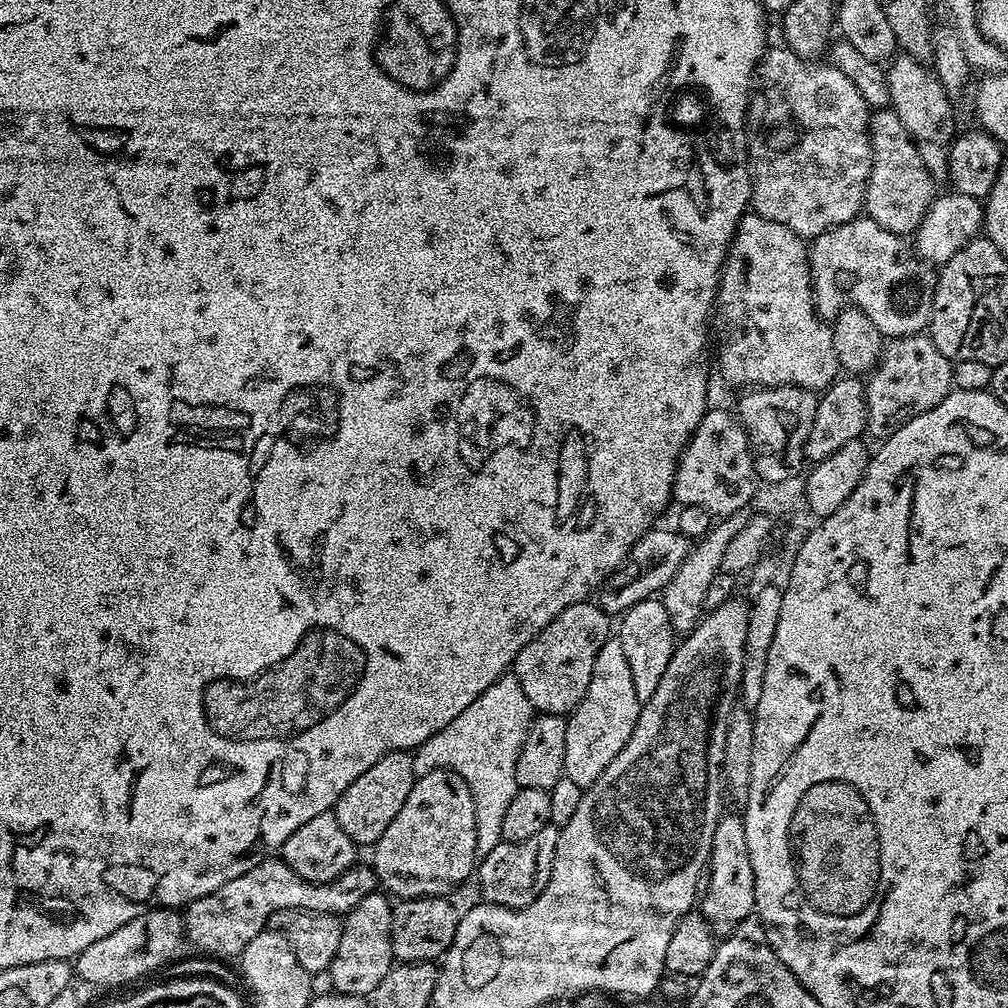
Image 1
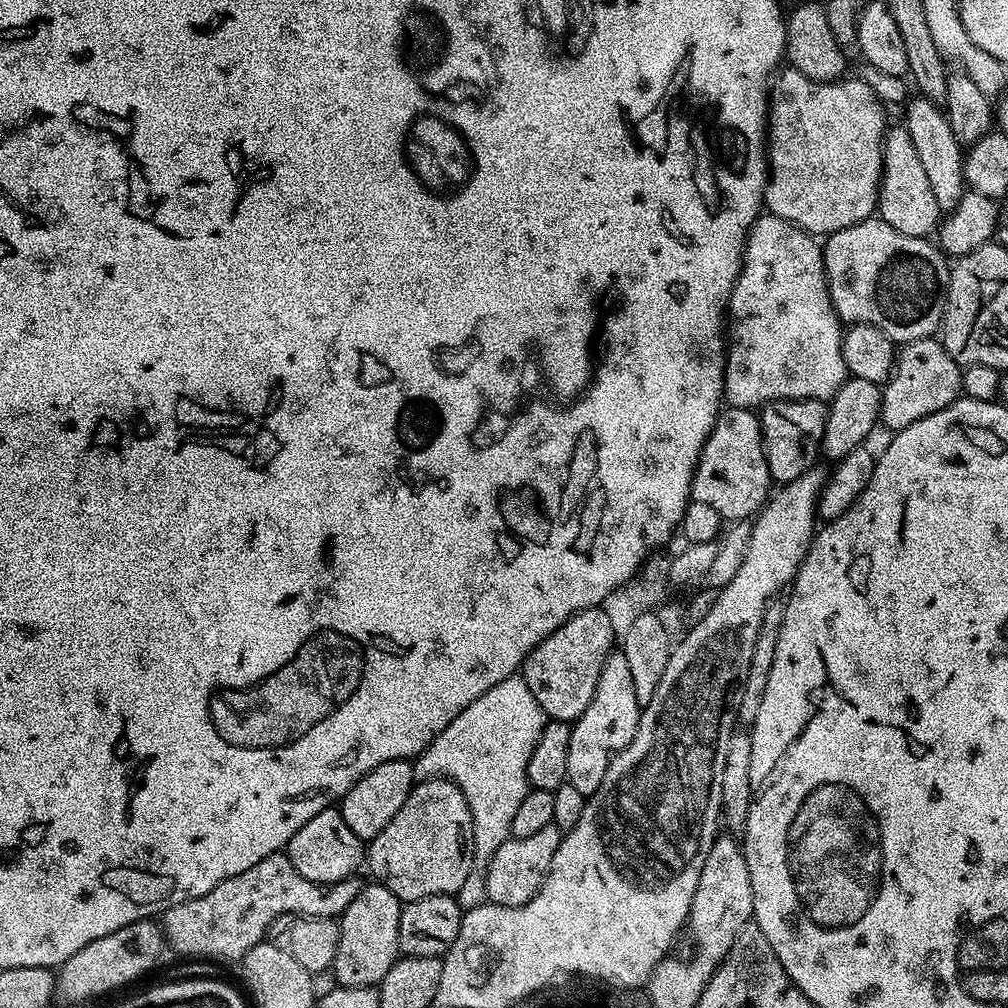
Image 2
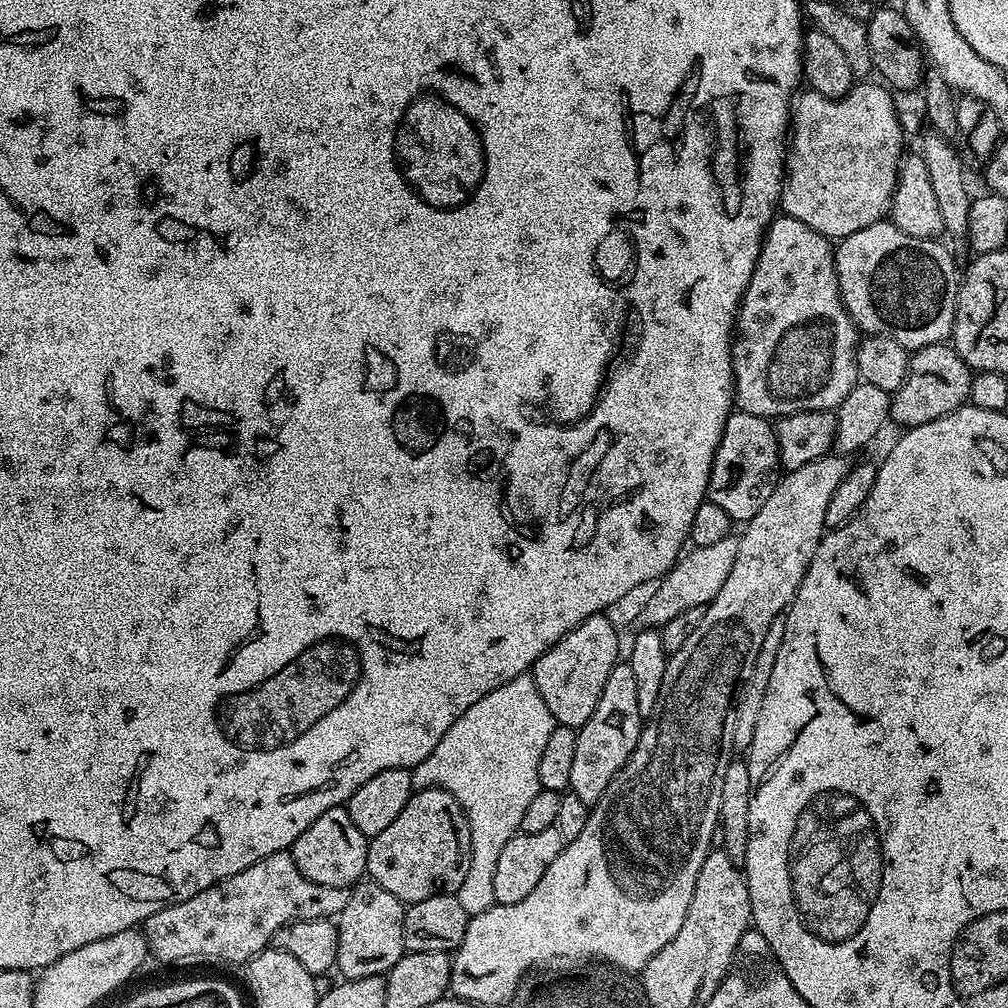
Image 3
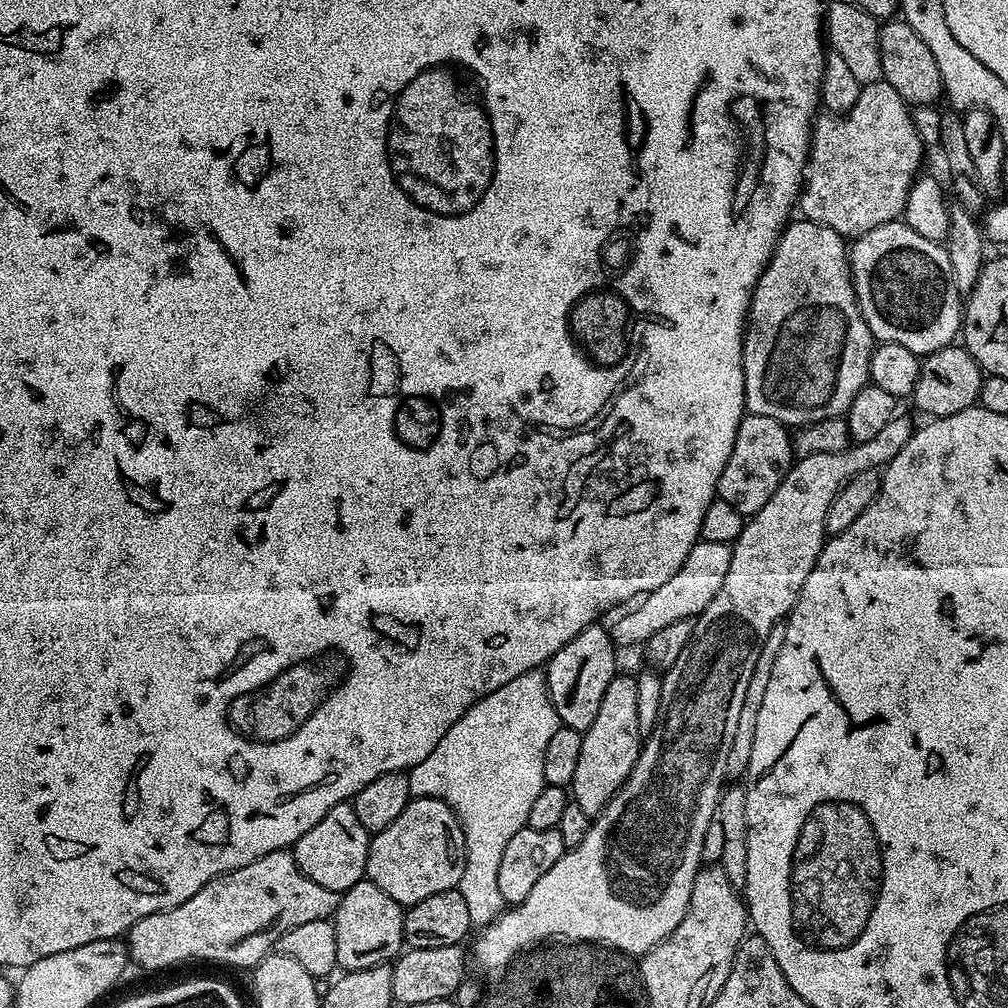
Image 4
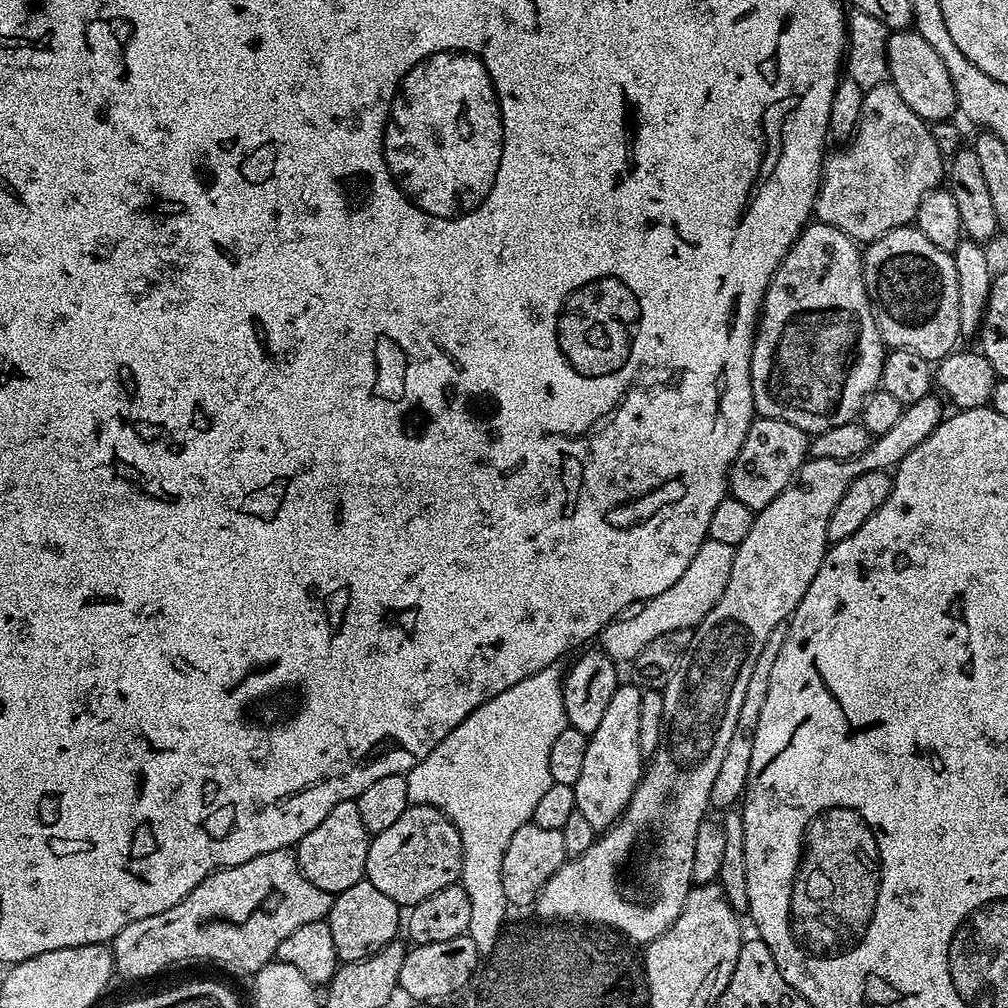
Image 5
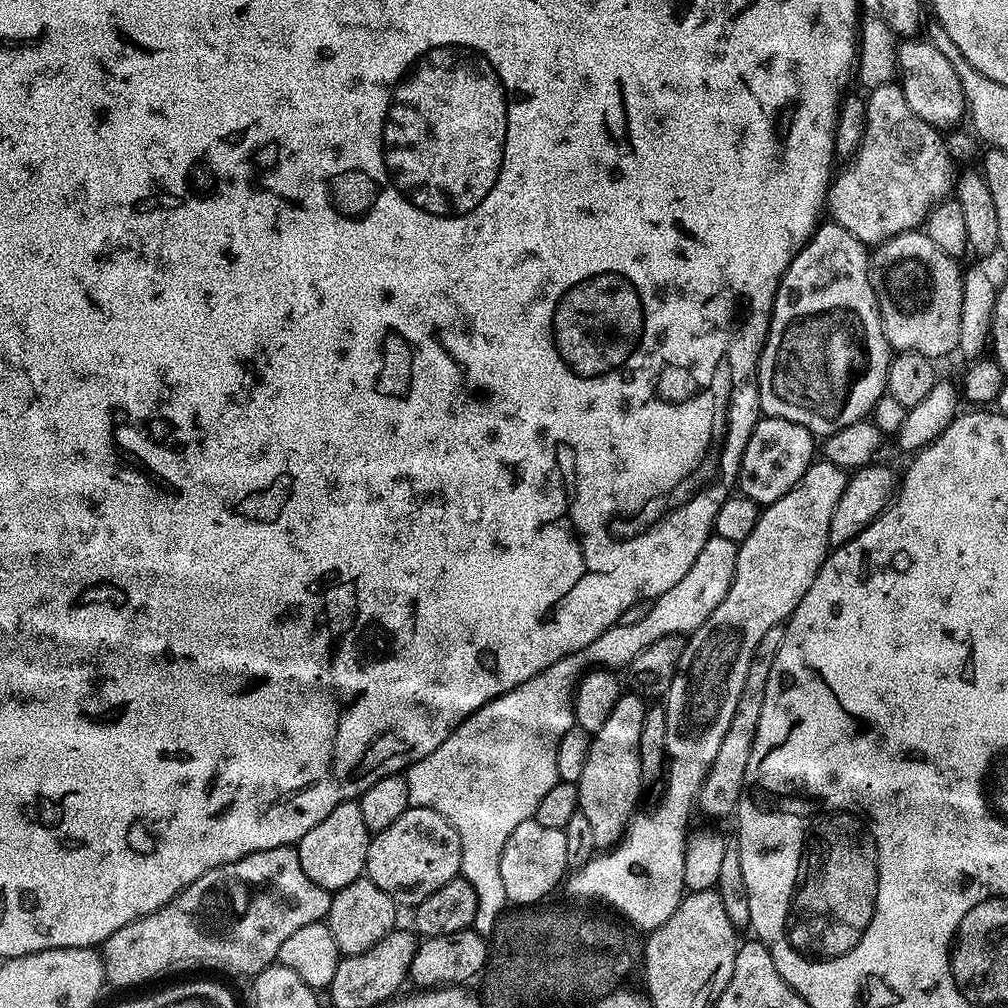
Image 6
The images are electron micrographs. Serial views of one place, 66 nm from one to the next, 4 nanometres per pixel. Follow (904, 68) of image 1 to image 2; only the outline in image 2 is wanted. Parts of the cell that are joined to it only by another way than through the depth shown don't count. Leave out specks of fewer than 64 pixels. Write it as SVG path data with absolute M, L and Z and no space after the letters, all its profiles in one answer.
M923 98L915 99L907 101L902 124L907 128L910 138L914 142L914 151L918 153L918 159L922 162L934 198L938 198L941 213L947 214L954 210L954 206L958 206L958 202L966 191L964 183L965 149L962 147L961 140L954 138L954 130L950 130L948 113L944 108L934 101Z

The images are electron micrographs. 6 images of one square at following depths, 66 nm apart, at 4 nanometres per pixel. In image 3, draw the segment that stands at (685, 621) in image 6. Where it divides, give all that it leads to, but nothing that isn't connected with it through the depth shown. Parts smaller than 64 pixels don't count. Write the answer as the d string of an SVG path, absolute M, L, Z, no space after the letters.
M731 535L722 538L716 545L693 547L685 551L677 560L675 568L671 568L655 585L656 593L649 598L648 605L640 612L641 625L661 626L684 610L706 606L712 601L730 576L731 567L737 560L738 544L739 539Z

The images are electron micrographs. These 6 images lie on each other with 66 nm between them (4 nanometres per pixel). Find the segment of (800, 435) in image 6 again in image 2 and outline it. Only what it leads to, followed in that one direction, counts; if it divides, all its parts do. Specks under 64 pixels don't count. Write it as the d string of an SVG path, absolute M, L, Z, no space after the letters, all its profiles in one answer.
M725 407L704 443L692 479L692 500L706 502L706 506L718 510L721 521L751 521L768 503L773 488L759 415L750 408Z

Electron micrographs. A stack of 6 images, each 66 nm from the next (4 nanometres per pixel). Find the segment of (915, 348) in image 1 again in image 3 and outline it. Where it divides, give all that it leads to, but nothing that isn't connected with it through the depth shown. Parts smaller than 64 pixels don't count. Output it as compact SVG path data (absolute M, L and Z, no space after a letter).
M941 342L931 344L925 348L917 348L908 357L908 373L902 386L892 396L891 423L901 424L901 429L917 428L926 422L934 422L934 418L942 418L954 410L964 407L969 403L968 395L972 385L973 369L952 348L951 343Z

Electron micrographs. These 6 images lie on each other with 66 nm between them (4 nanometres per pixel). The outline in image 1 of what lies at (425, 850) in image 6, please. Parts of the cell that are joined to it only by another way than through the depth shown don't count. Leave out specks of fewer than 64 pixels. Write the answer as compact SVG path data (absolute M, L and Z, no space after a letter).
M445 768L417 776L406 802L402 802L402 810L394 814L394 822L386 826L386 834L378 838L371 852L370 866L376 871L379 887L389 897L417 900L423 896L447 897L452 894L448 892L454 891L467 876L471 877L478 864L474 798L470 786L466 786L458 774Z

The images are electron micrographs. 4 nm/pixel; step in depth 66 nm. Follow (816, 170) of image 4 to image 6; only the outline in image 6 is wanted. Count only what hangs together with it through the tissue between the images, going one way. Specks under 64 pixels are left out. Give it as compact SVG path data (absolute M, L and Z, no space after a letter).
M896 82L878 86L867 93L866 134L862 138L862 146L856 151L856 155L851 159L850 164L852 164L852 166L846 172L842 173L841 176L839 173L839 175L833 179L828 189L828 203L826 208L830 216L832 212L831 219L835 224L842 226L846 230L850 230L850 234L854 234L854 238L858 238L866 246L879 246L903 232L917 231L917 229L923 225L924 221L928 219L928 215L931 214L932 209L935 208L937 204L943 204L945 200L949 199L950 193L954 188L954 173L952 174L954 161L947 150L945 137L942 135L941 129L922 122L922 118L918 118L918 114L914 114L914 110L910 110L910 106L906 106L904 92L900 88L899 83Z

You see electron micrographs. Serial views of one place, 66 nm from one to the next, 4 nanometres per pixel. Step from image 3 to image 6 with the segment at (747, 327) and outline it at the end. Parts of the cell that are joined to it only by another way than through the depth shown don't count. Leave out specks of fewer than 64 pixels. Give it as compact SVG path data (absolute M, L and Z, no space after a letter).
M824 222L790 262L774 298L768 337L760 351L756 383L764 416L786 418L806 426L813 436L827 438L854 422L865 419L886 395L888 367L894 349L888 343L870 271L870 252L850 230Z

